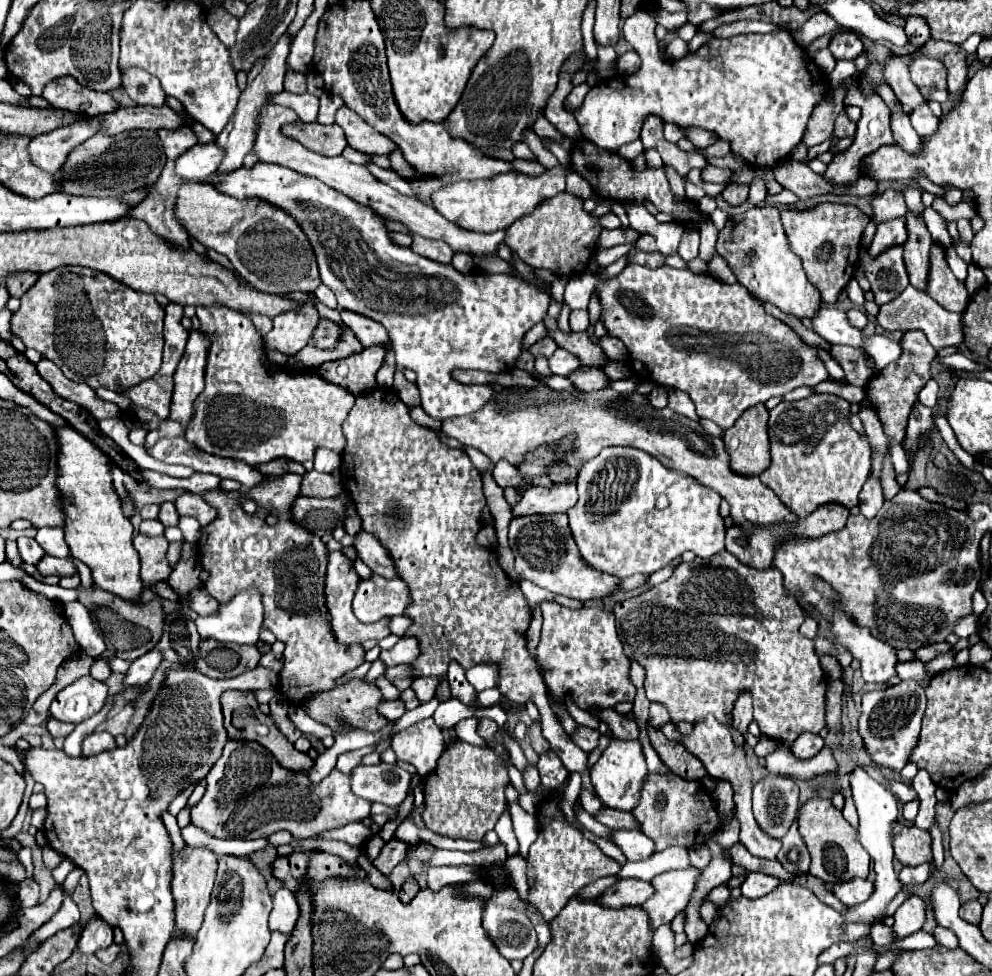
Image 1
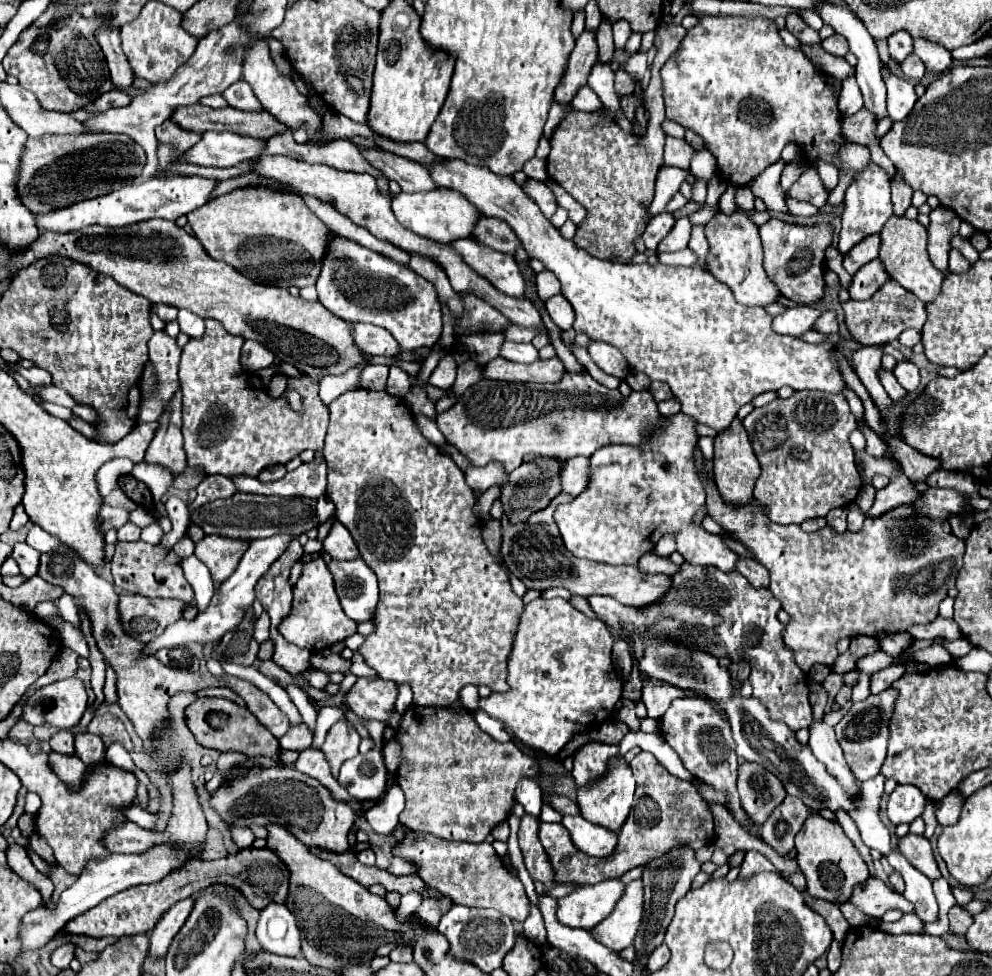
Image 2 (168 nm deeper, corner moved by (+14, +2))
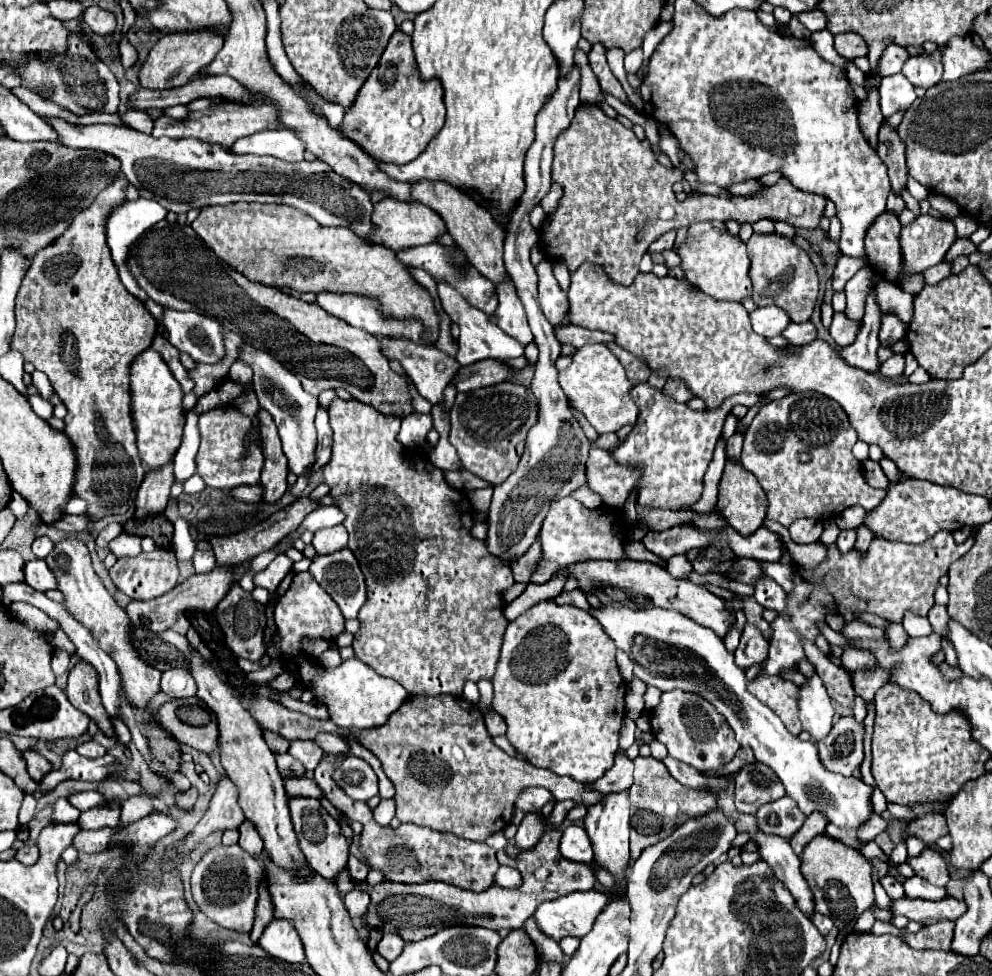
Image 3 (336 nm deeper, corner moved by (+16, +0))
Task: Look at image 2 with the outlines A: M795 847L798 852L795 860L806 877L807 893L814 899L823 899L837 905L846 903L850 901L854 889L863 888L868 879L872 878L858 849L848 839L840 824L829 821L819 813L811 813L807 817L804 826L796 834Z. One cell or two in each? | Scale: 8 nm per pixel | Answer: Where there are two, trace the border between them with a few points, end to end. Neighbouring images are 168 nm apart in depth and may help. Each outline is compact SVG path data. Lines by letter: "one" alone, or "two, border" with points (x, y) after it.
A: one

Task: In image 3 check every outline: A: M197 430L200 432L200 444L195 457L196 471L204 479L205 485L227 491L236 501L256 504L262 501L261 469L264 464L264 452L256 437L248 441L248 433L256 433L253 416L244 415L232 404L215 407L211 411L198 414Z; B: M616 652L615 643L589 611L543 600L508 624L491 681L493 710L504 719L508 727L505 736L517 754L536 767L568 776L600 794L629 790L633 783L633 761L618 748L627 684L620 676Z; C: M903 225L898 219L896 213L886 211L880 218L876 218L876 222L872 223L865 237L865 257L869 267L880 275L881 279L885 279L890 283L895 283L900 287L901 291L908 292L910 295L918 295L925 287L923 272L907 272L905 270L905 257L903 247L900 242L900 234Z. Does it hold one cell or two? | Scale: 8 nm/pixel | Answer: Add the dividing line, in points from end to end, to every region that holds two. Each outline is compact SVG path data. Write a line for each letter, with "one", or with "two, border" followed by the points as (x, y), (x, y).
A: two, border (258, 484), (238, 485), (228, 493)
B: two, border (618, 749), (614, 754), (611, 765), (598, 778), (585, 784)
C: one

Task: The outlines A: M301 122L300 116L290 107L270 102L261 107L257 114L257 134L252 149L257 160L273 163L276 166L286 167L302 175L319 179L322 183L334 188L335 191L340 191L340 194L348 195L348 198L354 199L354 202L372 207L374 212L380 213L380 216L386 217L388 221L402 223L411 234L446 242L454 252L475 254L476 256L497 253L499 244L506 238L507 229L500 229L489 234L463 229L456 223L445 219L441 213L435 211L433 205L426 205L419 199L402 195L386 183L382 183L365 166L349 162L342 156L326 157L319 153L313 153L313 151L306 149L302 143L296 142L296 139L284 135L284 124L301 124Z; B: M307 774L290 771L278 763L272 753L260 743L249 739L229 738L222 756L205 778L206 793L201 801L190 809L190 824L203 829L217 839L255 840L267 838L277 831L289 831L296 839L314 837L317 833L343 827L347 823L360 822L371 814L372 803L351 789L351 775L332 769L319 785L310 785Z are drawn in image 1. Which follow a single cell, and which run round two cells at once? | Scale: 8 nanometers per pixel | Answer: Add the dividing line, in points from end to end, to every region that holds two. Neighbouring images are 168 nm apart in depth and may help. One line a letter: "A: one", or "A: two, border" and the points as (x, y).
A: one
B: one

